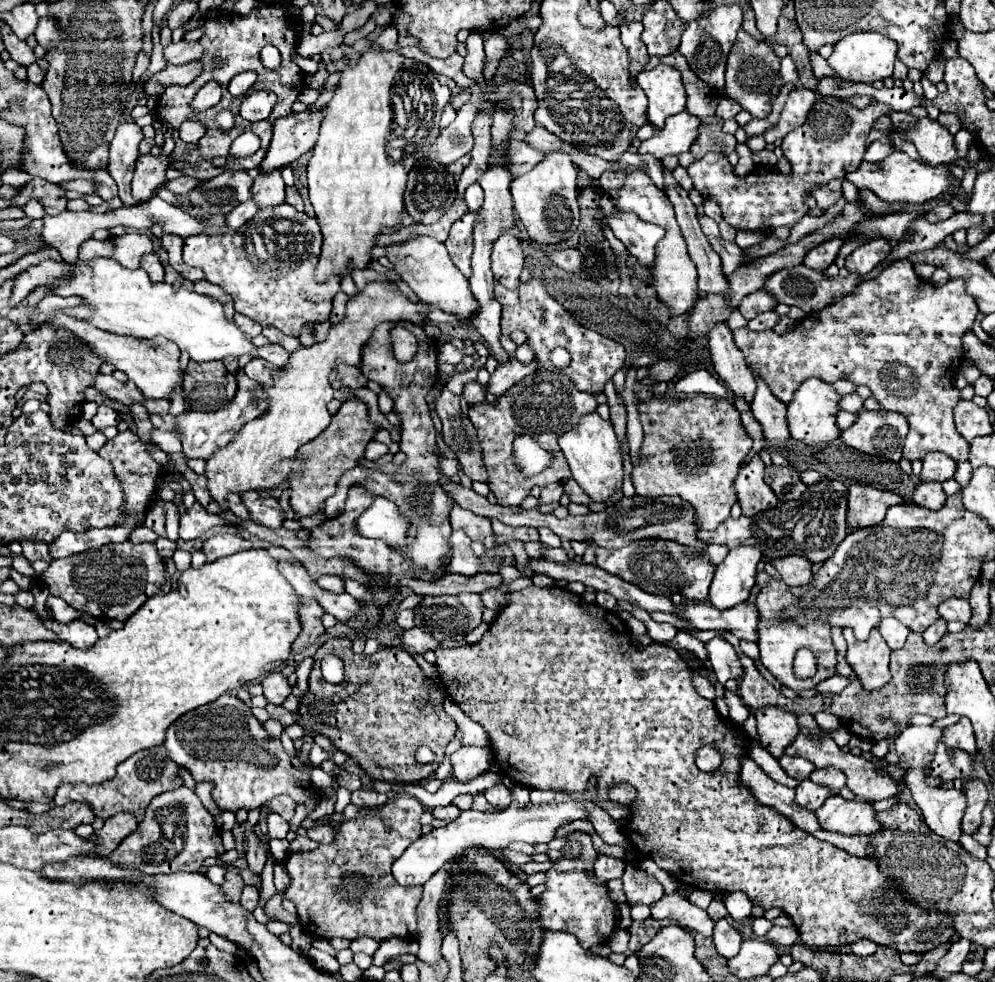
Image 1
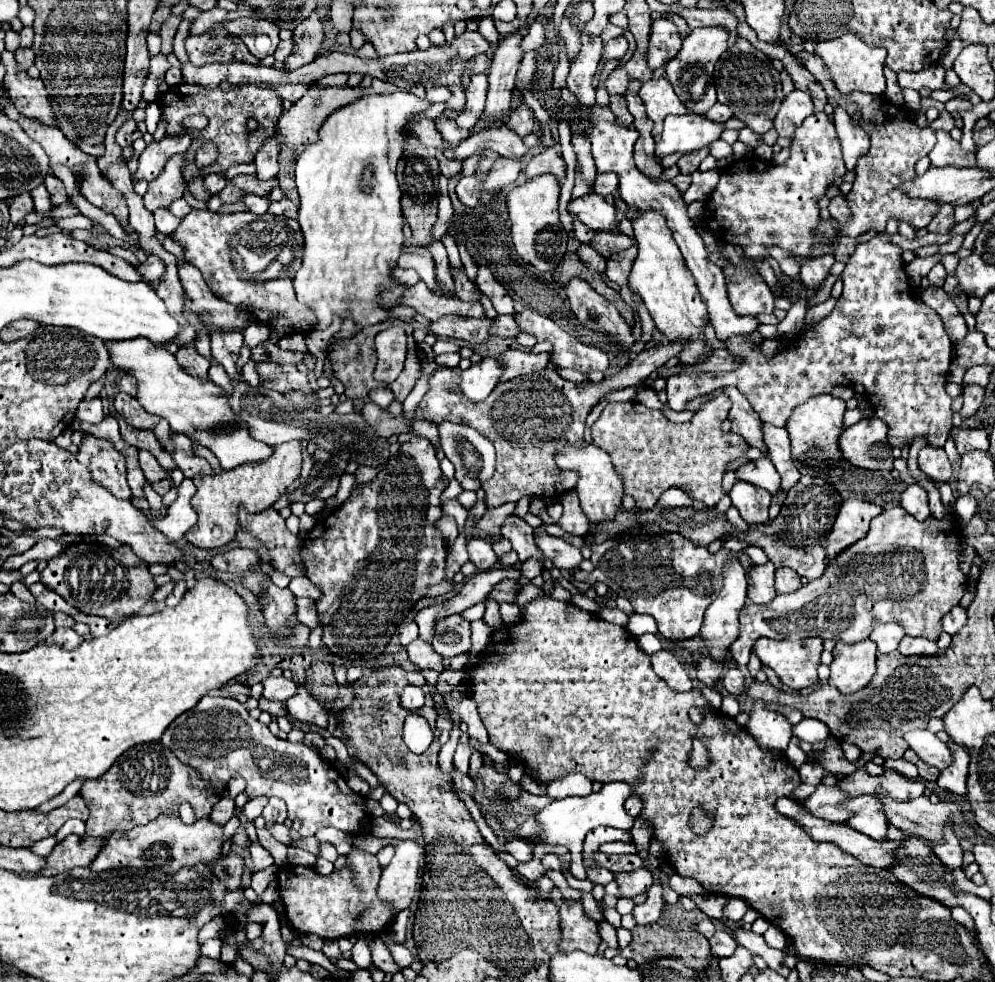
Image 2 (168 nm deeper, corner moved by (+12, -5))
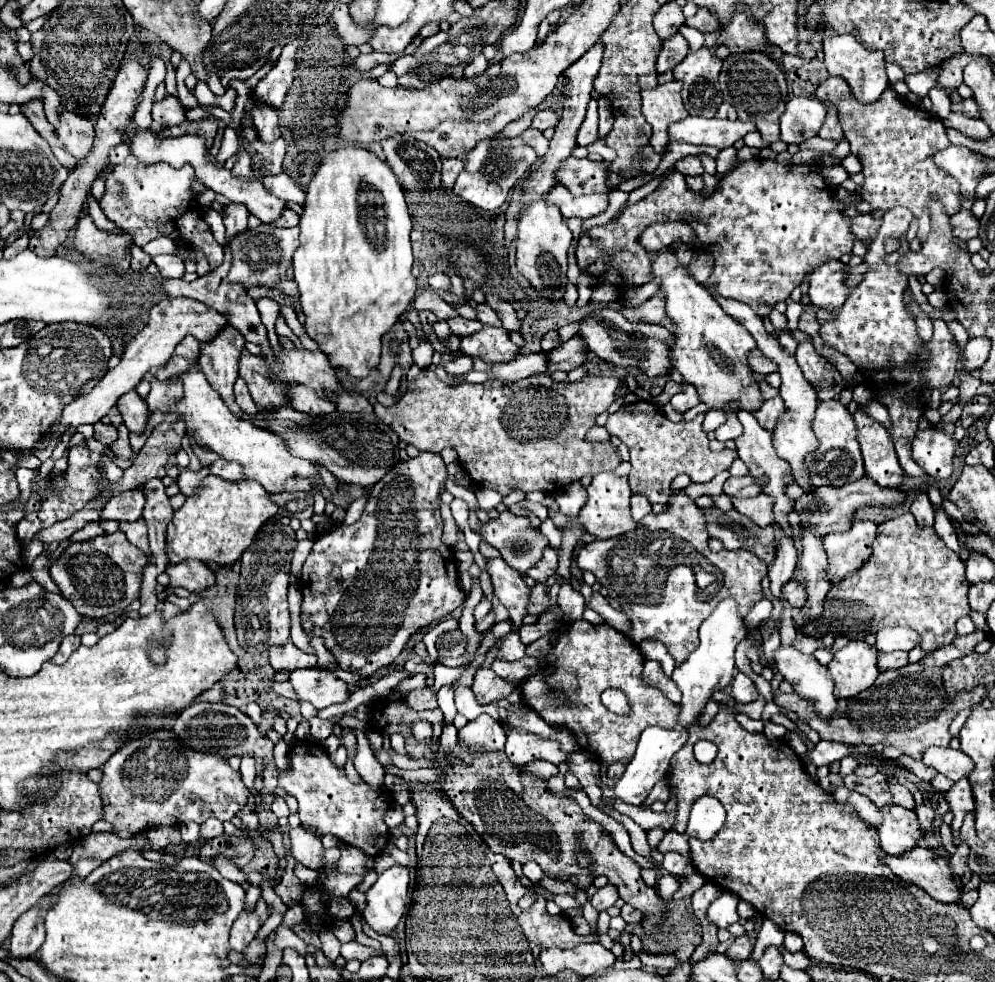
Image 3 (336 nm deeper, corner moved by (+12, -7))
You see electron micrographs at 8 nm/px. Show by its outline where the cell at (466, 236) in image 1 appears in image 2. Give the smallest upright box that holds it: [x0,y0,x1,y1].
[453,271,481,301]

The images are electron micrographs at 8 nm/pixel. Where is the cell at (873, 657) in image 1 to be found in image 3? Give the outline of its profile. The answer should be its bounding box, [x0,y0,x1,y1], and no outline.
[827,641,879,697]

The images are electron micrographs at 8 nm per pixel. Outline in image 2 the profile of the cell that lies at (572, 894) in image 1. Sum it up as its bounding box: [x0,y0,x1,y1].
[551,889,601,955]

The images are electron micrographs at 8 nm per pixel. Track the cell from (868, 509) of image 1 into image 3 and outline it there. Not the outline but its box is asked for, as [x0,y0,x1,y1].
[823,515,875,583]

